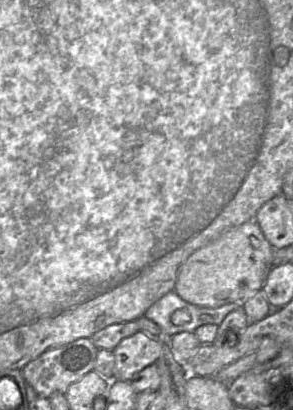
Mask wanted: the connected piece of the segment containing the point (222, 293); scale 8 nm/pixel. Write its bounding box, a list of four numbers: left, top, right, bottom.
[174,221,273,307]

